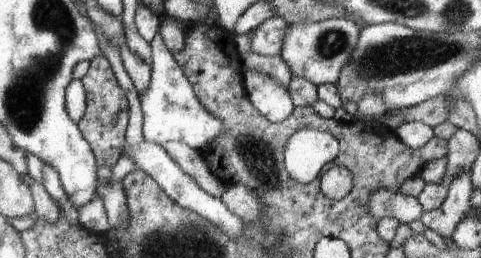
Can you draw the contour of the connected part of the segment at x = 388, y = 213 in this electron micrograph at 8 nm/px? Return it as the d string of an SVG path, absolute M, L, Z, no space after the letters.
M380 188L368 200L368 210L378 223L382 218L396 218L400 223L409 224L420 220L424 211L416 197Z

